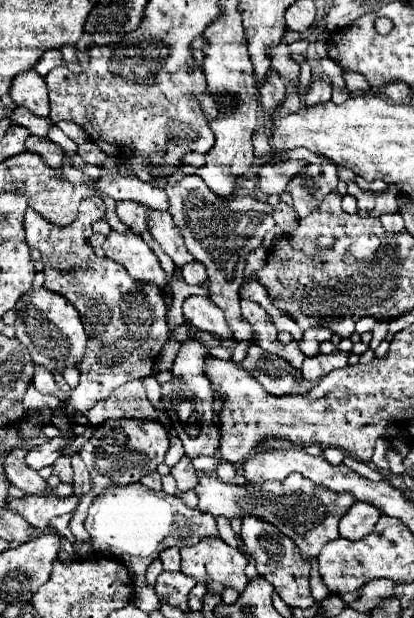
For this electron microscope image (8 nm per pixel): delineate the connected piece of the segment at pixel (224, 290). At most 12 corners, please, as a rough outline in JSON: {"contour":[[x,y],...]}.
{"contour":[[198,175],[168,185],[170,213],[206,267],[210,301],[252,341],[238,289],[272,207],[222,201]]}

